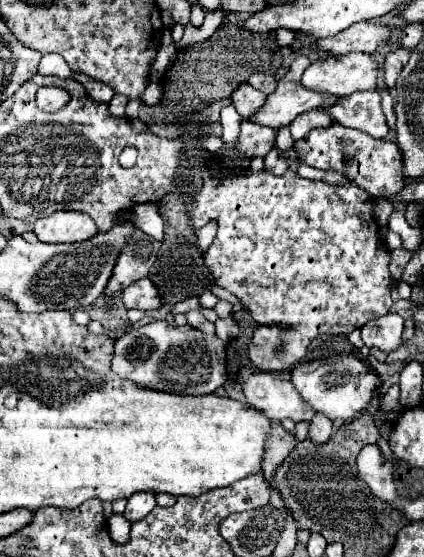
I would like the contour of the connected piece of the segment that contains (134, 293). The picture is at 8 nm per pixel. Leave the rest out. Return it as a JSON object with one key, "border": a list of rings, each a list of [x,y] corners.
{"border":[[[140,279],[132,283],[132,287],[124,289],[124,305],[128,309],[160,309],[162,307],[162,295],[150,283],[150,279]]]}

